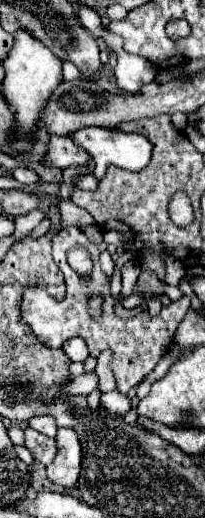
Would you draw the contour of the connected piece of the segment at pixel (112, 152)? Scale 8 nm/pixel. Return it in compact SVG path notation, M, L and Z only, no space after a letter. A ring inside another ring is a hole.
M83 128L69 134L95 160L95 178L101 180L109 164L125 170L143 170L151 162L151 142L143 134L121 134L105 128Z

